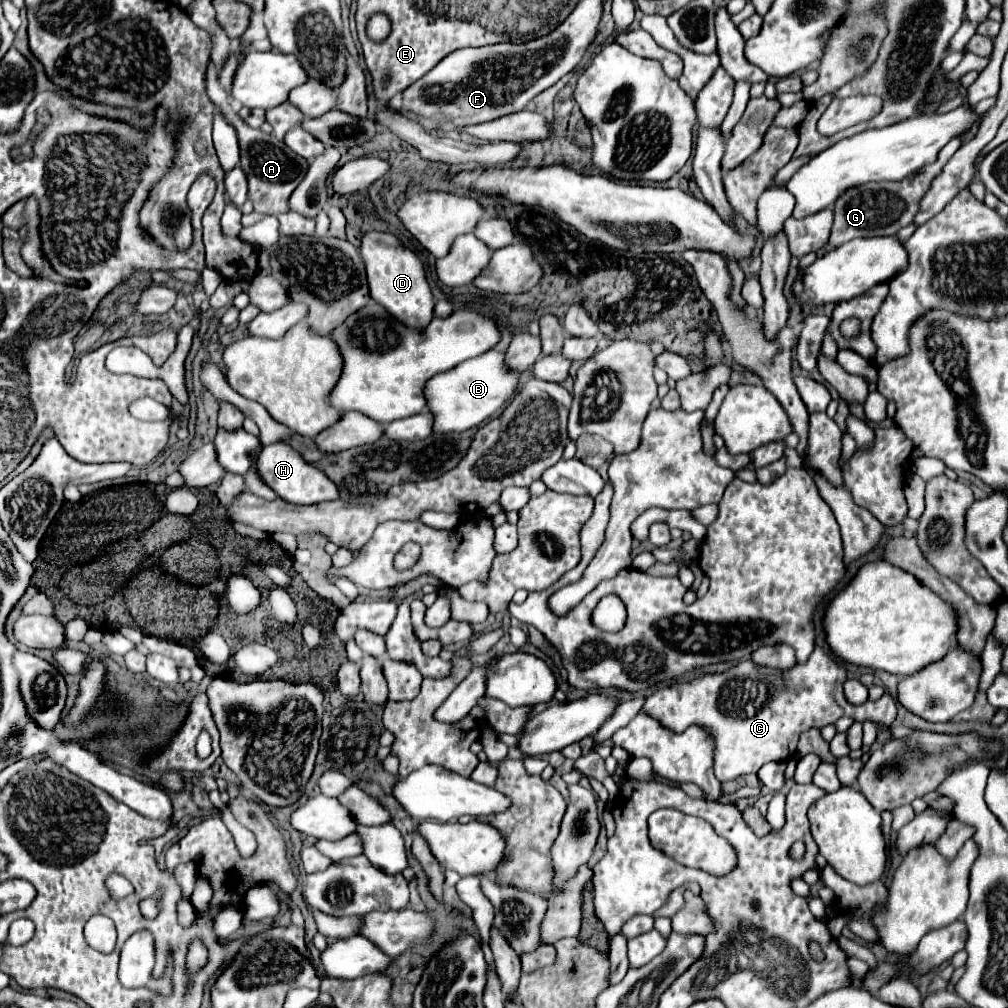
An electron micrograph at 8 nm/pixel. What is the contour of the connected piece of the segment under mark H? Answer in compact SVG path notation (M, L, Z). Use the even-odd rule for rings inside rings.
M271 444L271 446L263 446L259 460L255 464L257 476L285 502L289 504L317 504L317 502L325 502L325 500L335 500L337 498L337 488L333 486L333 482L329 482L329 478L313 468L311 464L307 464L301 454L297 454L291 446L287 444Z

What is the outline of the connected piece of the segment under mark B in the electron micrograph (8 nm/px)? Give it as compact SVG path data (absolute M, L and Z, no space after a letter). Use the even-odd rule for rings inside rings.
M497 350L479 354L455 366L453 370L433 376L423 390L427 412L433 414L433 434L463 432L481 426L481 422L495 414L505 404L505 400L515 394L517 378L519 374L513 374L505 368L503 354Z

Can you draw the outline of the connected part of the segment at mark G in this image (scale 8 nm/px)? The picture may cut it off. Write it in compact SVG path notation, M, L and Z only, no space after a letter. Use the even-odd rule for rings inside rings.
M953 138L949 144L945 144L937 156L937 162L933 166L925 166L925 170L919 170L917 174L909 174L909 178L903 178L901 182L869 182L863 186L855 186L847 190L833 206L835 210L835 222L833 232L829 238L829 246L837 248L853 238L873 238L873 236L893 236L903 226L913 222L913 216L919 210L921 196L929 190L931 180L943 170L943 166L949 162L949 158L961 148L961 138Z

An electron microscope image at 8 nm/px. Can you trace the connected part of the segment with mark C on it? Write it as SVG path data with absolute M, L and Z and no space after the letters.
M815 648L805 664L795 664L789 672L777 672L747 660L747 662L739 662L737 666L733 666L723 674L705 674L691 682L675 684L671 688L661 688L646 699L642 711L659 719L663 726L675 733L683 732L691 724L705 726L705 730L713 736L715 742L714 775L719 780L735 780L743 774L757 772L769 760L789 760L795 754L799 736L803 732L811 728L821 730L829 724L835 724L843 714L859 722L871 720L871 722L883 722L887 726L895 720L897 706L887 692L879 700L867 700L857 708L845 700L843 682L845 682L843 666L839 662L833 662L833 658L823 648Z

